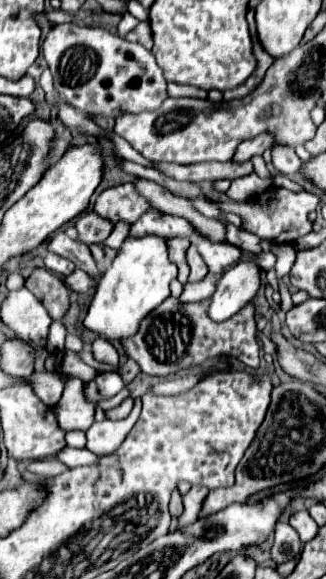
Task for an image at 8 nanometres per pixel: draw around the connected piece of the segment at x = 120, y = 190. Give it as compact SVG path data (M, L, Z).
M122 183L102 191L94 203L94 211L112 223L134 223L152 205L136 191L134 183Z

